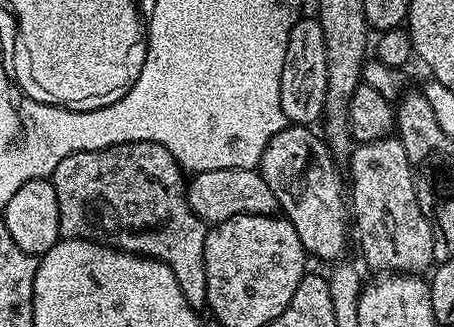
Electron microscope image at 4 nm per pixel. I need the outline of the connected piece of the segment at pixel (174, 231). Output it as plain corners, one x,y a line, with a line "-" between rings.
140,141
112,145
99,151
72,153
55,167
51,178
55,199
59,199
59,231
68,239
80,237
83,241
99,241
122,253
136,253
169,265
179,279
179,287
192,309
206,308
207,275
205,274
205,222
191,211
187,196
187,177
180,163
159,143

